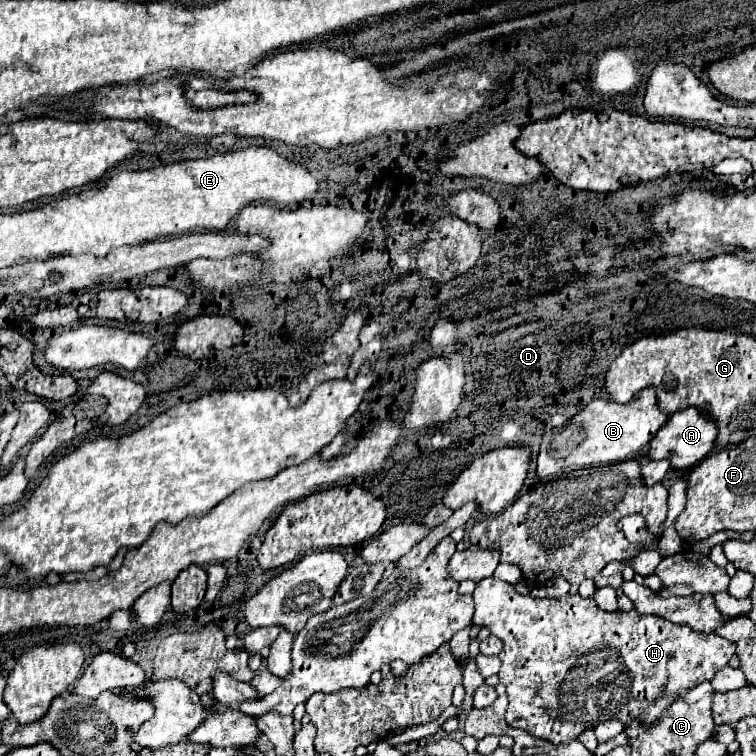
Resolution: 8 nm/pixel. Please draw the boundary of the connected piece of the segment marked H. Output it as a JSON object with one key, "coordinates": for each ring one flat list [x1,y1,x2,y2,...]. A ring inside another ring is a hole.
{"coordinates":[[487,577,477,581,473,601,473,623,489,627,489,631,503,641,503,651,499,653,501,669,497,675,509,695,505,713,507,725,547,739,553,745,569,743,577,739,581,731,605,719,619,719,623,725,637,721,643,723,643,727,655,723,675,699,681,699,691,687,713,679,735,653,735,643,727,643,727,639,717,633,699,633,687,625,667,623,663,617,641,615,637,611,603,611,593,597,585,599,579,593,559,599,535,599,517,593,507,581]]}

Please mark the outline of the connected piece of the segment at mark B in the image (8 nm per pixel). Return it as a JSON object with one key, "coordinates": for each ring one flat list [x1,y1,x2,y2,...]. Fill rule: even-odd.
{"coordinates":[[653,387,639,391,627,405,619,405,611,399,593,399,583,411,567,419,561,427,545,433,537,457,537,475,549,477,565,469,583,469,637,457,643,449,647,449,647,445,667,423,667,419,669,415,657,405]]}

